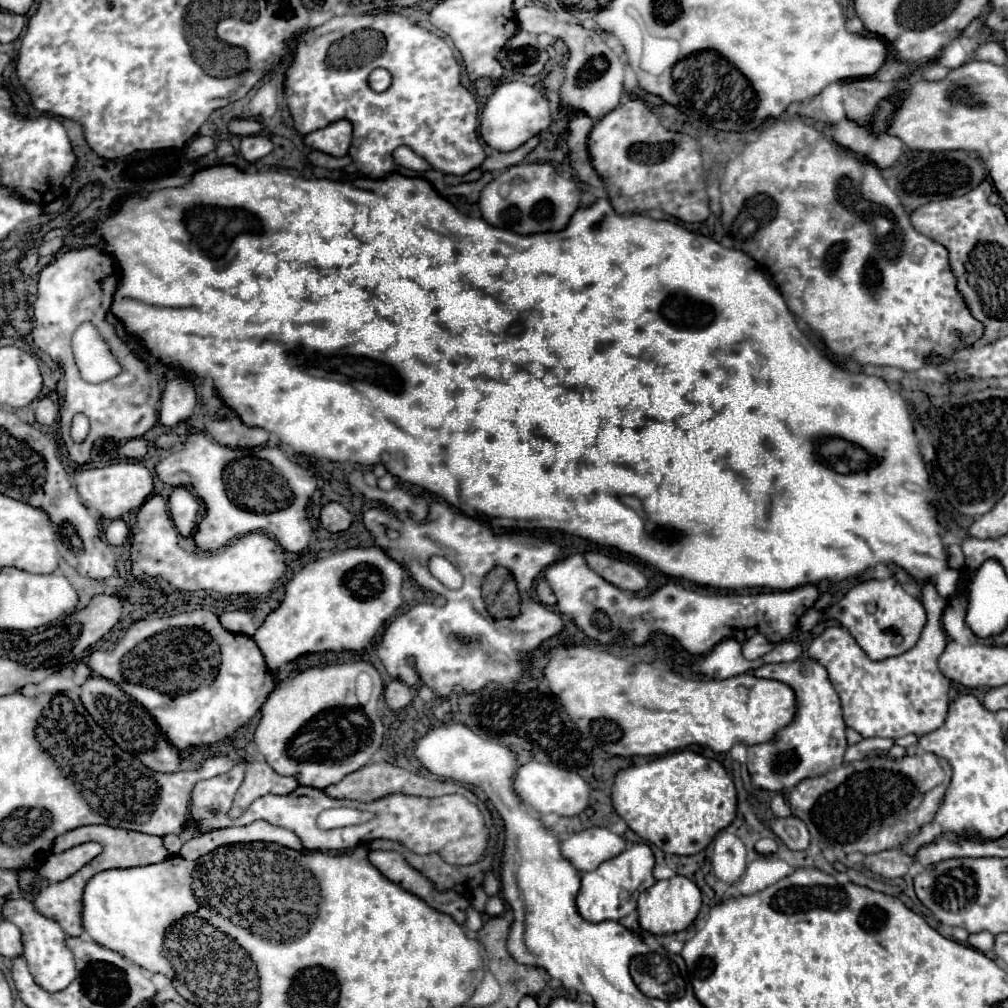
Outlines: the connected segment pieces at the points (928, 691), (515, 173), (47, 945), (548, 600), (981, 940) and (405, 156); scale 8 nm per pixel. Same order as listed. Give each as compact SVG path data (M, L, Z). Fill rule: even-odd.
M933 582L923 584L921 600L929 622L925 624L919 642L899 656L891 656L879 662L871 660L843 626L825 628L825 632L817 636L807 650L811 658L827 668L829 680L841 698L845 724L859 732L863 738L885 736L895 740L907 734L923 736L939 728L947 716L951 682L941 674L937 664L947 644L939 622L947 602L937 594Z
M545 162L537 164L521 164L507 168L499 180L489 182L479 198L479 208L483 218L499 228L509 228L517 234L535 234L535 232L551 232L561 230L569 222L571 214L579 208L581 190L573 180L563 180L555 174L553 166ZM519 180L519 184L515 182ZM509 184L509 192L507 186Z
M3 898L3 918L19 926L21 936L23 936L23 958L27 960L29 972L33 974L35 982L47 990L47 992L57 992L67 988L71 980L75 980L77 970L75 970L75 961L73 952L65 944L67 934L65 930L51 918L39 914L33 906L33 900L29 898Z
M541 580L541 582L537 584L535 592L537 592L537 598L539 598L539 602L541 602L541 604L547 604L547 606L553 606L553 604L557 602L557 600L555 600L555 594L551 592L551 588L549 588L549 584L547 584L545 580Z
M977 932L977 934L969 934L969 946L981 950L981 952L989 952L993 948L995 936L991 932Z
M407 146L397 148L393 153L393 158L397 165L408 168L409 170L415 170L415 172L431 170L429 162L423 160L421 156L417 156L415 152L411 152L411 148Z

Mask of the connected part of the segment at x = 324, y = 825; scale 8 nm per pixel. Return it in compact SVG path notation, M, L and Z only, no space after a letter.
M329 808L317 816L317 826L321 830L331 830L331 828L365 824L367 820L371 820L371 812L361 812L355 808Z

